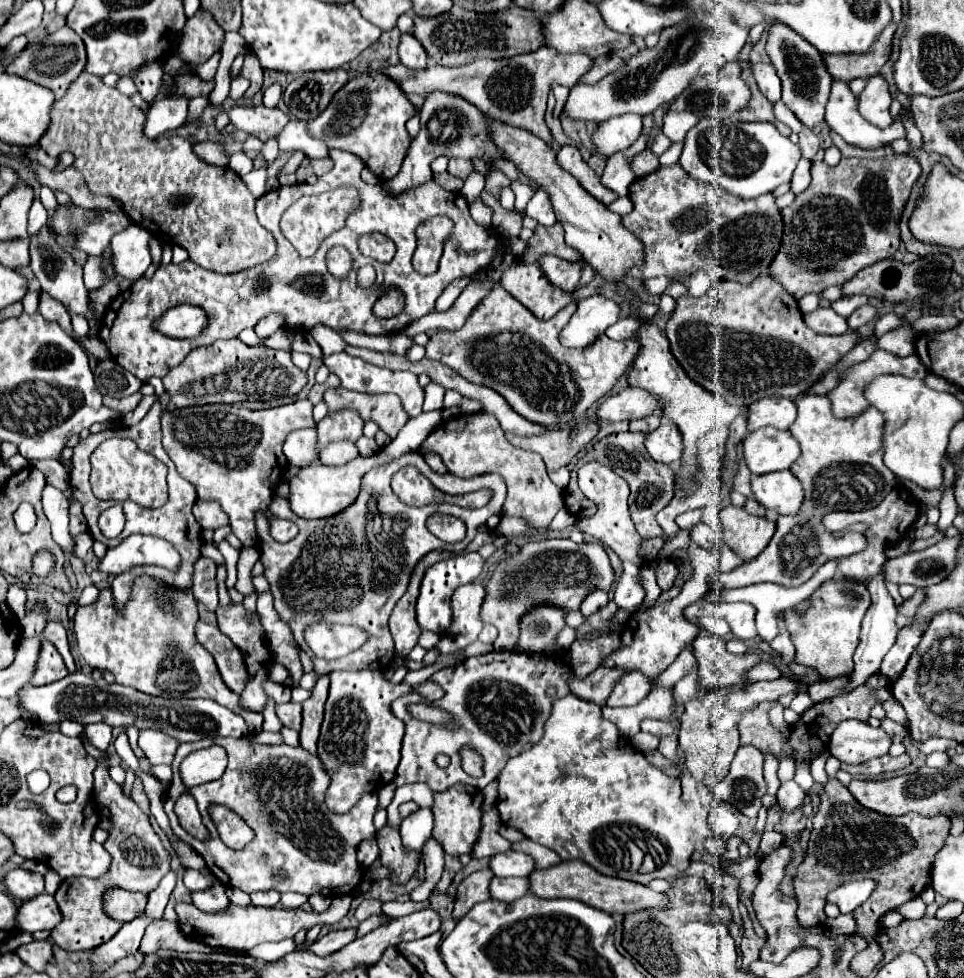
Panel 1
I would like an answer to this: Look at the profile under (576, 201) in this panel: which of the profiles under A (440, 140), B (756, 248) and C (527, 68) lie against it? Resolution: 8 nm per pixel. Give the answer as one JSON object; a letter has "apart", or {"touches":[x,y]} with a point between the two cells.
{"A":{"touches":[493,141]},"B":{"touches":[640,243]},"C":{"touches":[523,128]}}

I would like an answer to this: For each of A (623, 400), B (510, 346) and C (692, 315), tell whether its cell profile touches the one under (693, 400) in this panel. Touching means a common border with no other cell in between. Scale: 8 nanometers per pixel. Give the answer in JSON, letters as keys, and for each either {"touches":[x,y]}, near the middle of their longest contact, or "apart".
{"A":{"touches":[651,393]},"B":{"touches":[638,350]},"C":{"touches":[695,381]}}

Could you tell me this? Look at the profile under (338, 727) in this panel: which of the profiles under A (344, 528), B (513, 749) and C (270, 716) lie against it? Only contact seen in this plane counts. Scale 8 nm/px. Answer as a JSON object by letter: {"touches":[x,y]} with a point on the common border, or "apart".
{"A":{"touches":[355,671]},"B":{"touches":[404,730]},"C":"apart"}

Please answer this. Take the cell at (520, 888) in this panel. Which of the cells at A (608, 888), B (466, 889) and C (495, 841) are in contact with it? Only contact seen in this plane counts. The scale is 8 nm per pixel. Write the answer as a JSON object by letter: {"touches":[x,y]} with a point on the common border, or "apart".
{"A":{"touches":[529,884]},"B":{"touches":[489,887]},"C":"apart"}

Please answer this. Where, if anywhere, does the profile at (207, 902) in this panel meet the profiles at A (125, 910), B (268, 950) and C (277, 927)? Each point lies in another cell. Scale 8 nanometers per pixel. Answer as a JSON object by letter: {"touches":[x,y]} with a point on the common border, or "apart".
{"A":"apart","B":"apart","C":{"touches":[209,913]}}

